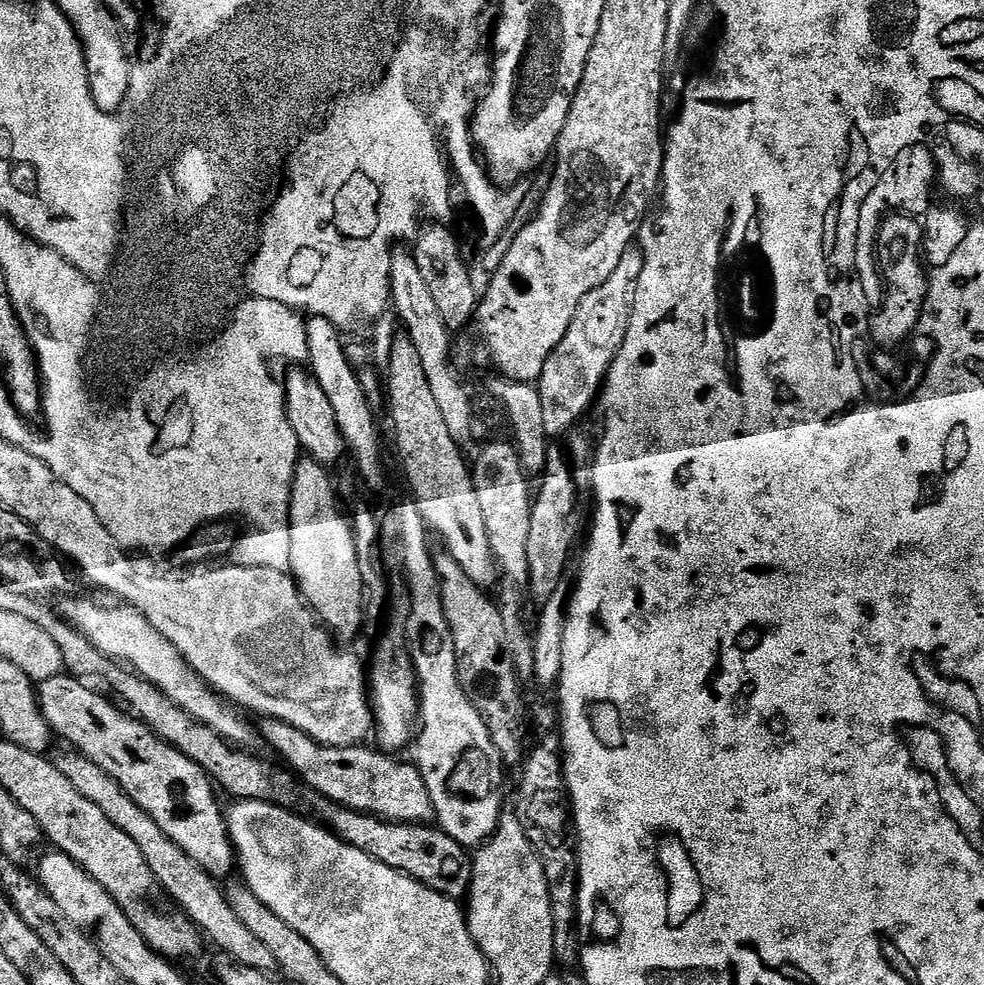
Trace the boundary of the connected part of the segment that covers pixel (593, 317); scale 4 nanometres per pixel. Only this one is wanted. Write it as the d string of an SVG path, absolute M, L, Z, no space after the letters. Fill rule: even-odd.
M638 246L630 247L622 254L618 270L602 282L578 306L566 336L546 358L538 381L542 398L542 418L546 421L546 434L549 438L560 438L567 428L572 428L584 416L588 407L593 407L601 389L604 377L622 342L632 313L632 299L636 297L636 283L642 274L644 252ZM561 435L561 436L560 436Z

